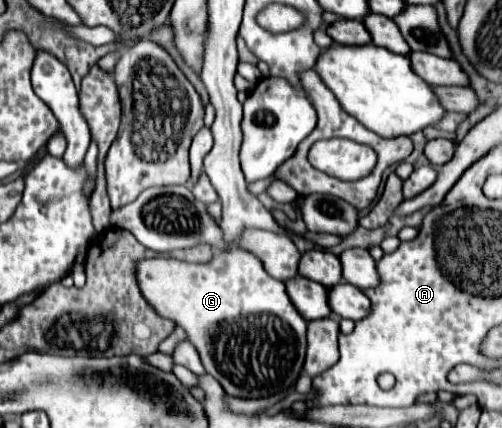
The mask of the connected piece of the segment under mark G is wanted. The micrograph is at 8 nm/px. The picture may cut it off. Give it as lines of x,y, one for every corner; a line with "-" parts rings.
245,249
233,253
217,253
209,265
193,265
177,259
155,257
137,265
137,281
145,299
161,313
187,331
189,341
197,347
201,361
211,377
215,377
227,395
239,399
261,399
295,387
307,349
307,321
291,303
285,283
273,279
259,257

